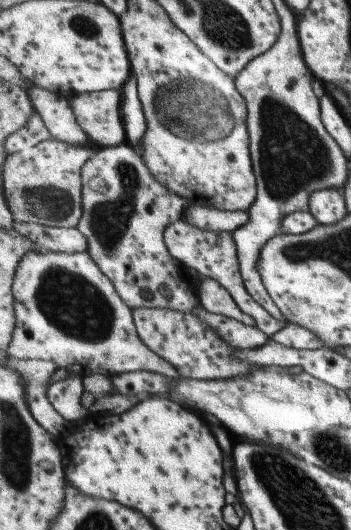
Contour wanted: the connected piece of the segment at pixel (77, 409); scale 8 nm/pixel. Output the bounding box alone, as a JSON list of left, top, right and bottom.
[47,376,90,425]

